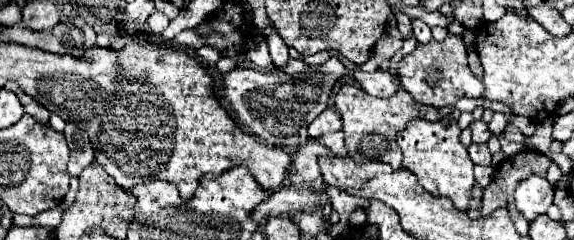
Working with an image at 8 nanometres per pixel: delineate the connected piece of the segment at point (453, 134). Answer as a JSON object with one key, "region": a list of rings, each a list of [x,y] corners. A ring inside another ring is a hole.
{"region":[[[417,118],[411,120],[403,132],[399,132],[397,144],[403,152],[403,166],[419,178],[419,184],[427,192],[435,196],[447,196],[459,210],[467,210],[475,186],[475,176],[473,162],[467,156],[467,148],[459,140],[459,132],[461,130],[457,120],[453,118],[443,118],[437,122]]]}

